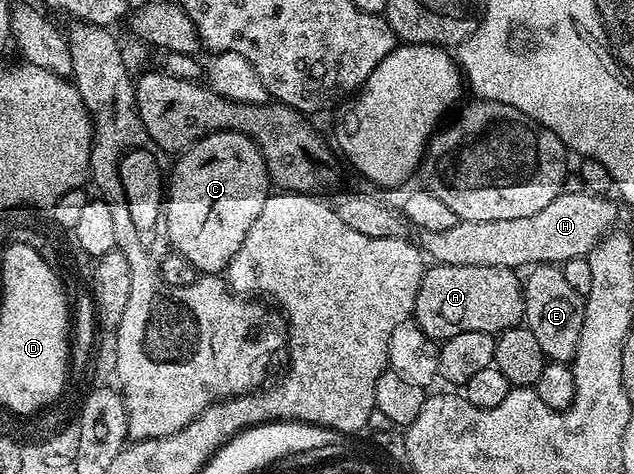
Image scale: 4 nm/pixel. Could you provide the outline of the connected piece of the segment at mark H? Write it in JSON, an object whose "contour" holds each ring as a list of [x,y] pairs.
{"contour":[[[585,190],[566,192],[554,197],[546,209],[538,209],[538,213],[530,217],[510,217],[510,221],[461,219],[450,229],[442,229],[439,233],[419,232],[418,246],[433,264],[486,265],[513,269],[527,269],[538,263],[562,265],[567,259],[588,256],[594,245],[598,245],[598,241],[617,226],[617,200],[613,199],[603,195],[589,195]]]}

